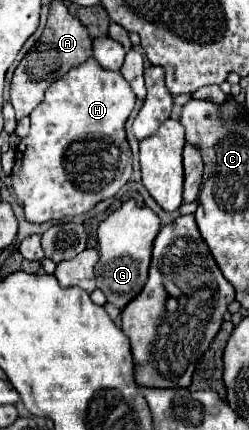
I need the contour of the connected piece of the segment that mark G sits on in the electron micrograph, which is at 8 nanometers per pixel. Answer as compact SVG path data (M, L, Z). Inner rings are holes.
M135 200L123 202L121 208L111 212L99 224L97 244L99 244L101 258L95 266L95 278L97 278L97 288L103 290L109 304L123 308L129 300L133 300L141 292L151 262L151 244L159 228L161 222L157 214L147 206L137 206Z

